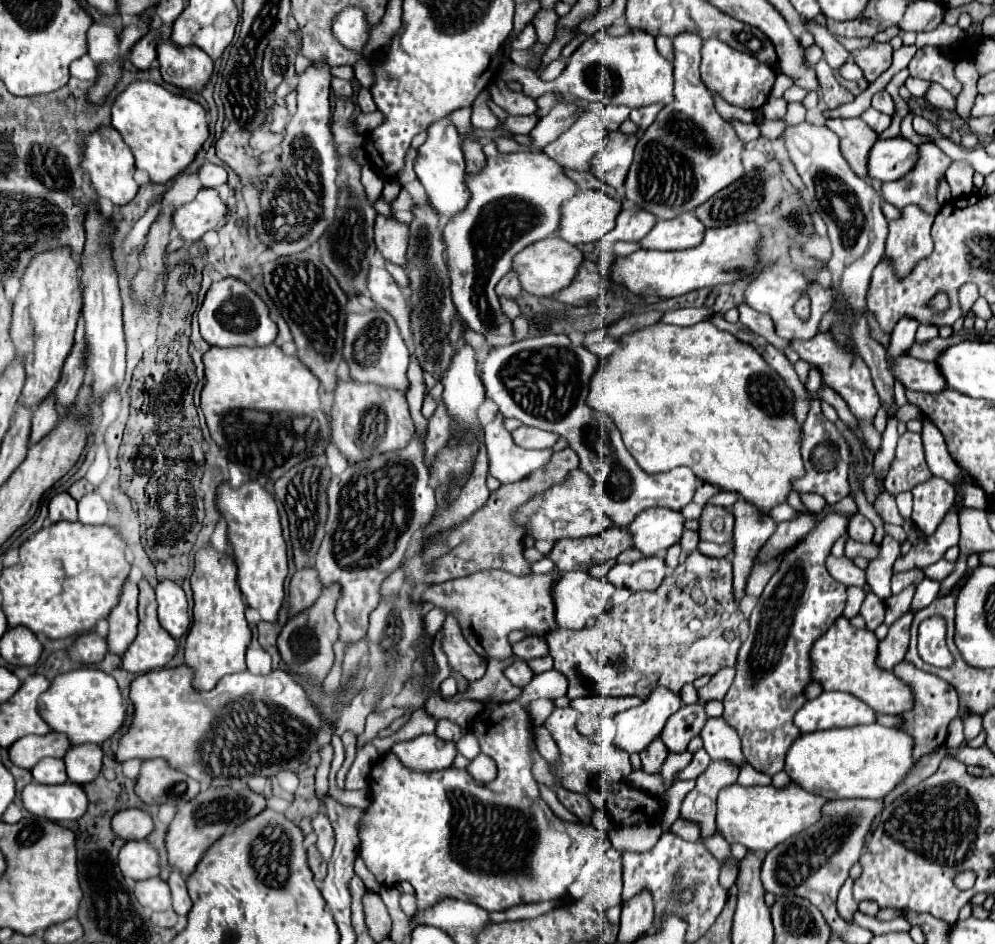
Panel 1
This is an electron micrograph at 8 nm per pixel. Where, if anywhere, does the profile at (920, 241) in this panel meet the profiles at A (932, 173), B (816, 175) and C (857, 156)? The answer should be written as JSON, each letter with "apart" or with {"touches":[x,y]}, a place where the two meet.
{"A":{"touches":[919,207]},"B":{"touches":[885,239]},"C":"apart"}

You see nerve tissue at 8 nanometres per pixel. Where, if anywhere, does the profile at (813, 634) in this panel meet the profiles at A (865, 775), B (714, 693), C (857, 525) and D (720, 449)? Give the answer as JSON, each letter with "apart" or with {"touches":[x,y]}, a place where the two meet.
{"A":{"touches":[789,749]},"B":{"touches":[731,683]},"C":{"touches":[848,525]},"D":"apart"}

